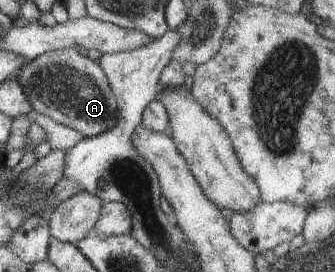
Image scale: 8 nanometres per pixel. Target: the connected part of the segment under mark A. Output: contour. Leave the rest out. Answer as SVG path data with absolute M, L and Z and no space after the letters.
M72 47L38 55L21 67L16 80L22 85L35 115L45 114L57 123L76 130L83 138L98 136L117 121L117 98L103 68Z

